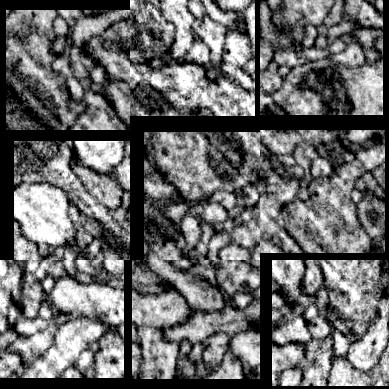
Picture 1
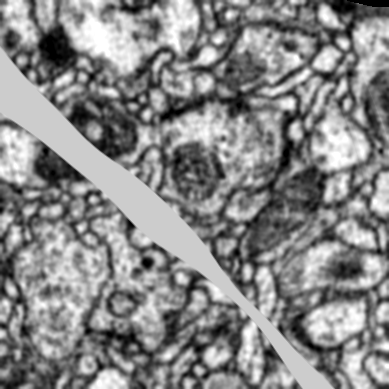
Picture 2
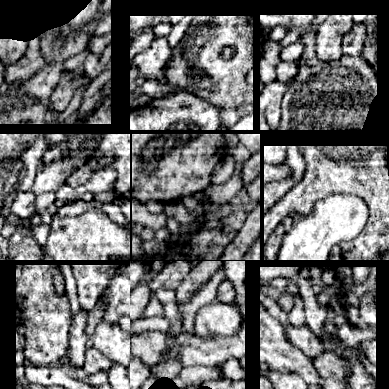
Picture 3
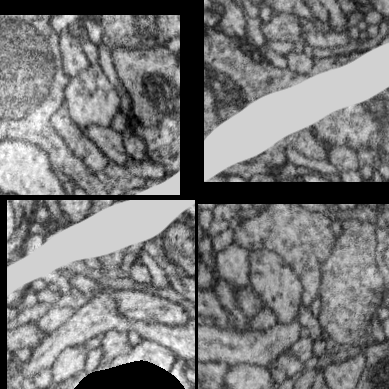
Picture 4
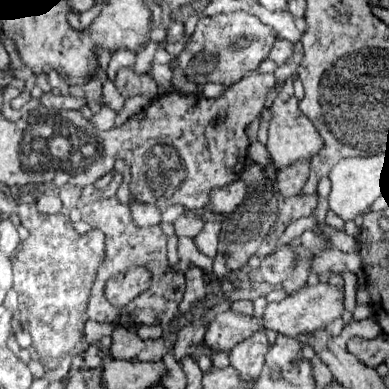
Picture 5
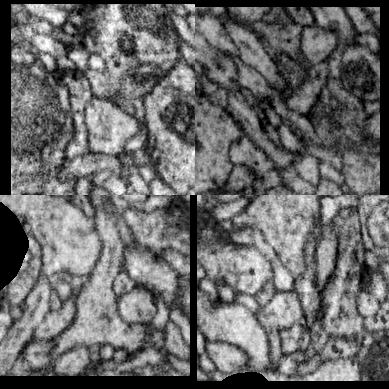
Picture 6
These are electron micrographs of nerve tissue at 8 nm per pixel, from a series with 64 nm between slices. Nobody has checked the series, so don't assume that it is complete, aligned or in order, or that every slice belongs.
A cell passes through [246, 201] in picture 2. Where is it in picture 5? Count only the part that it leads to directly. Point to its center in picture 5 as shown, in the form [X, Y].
[226, 200]

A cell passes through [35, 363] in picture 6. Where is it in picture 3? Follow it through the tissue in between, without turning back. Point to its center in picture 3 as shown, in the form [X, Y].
[329, 366]

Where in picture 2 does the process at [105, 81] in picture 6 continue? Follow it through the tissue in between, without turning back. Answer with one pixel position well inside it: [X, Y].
[262, 49]

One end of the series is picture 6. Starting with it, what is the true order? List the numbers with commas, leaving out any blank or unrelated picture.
6, 3, 4, 1, 5, 2

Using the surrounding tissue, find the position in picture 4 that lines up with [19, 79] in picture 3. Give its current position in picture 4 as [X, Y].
[338, 28]

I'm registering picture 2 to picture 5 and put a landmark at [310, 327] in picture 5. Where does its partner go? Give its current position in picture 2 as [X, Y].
[327, 338]

